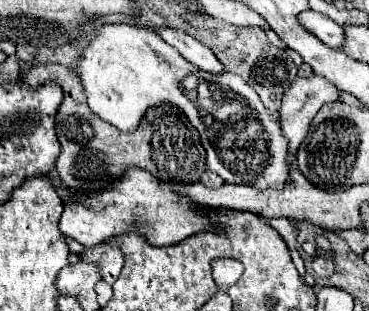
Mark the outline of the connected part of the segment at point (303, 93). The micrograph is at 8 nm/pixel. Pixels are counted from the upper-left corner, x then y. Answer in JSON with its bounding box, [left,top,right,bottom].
[280,77,338,163]

